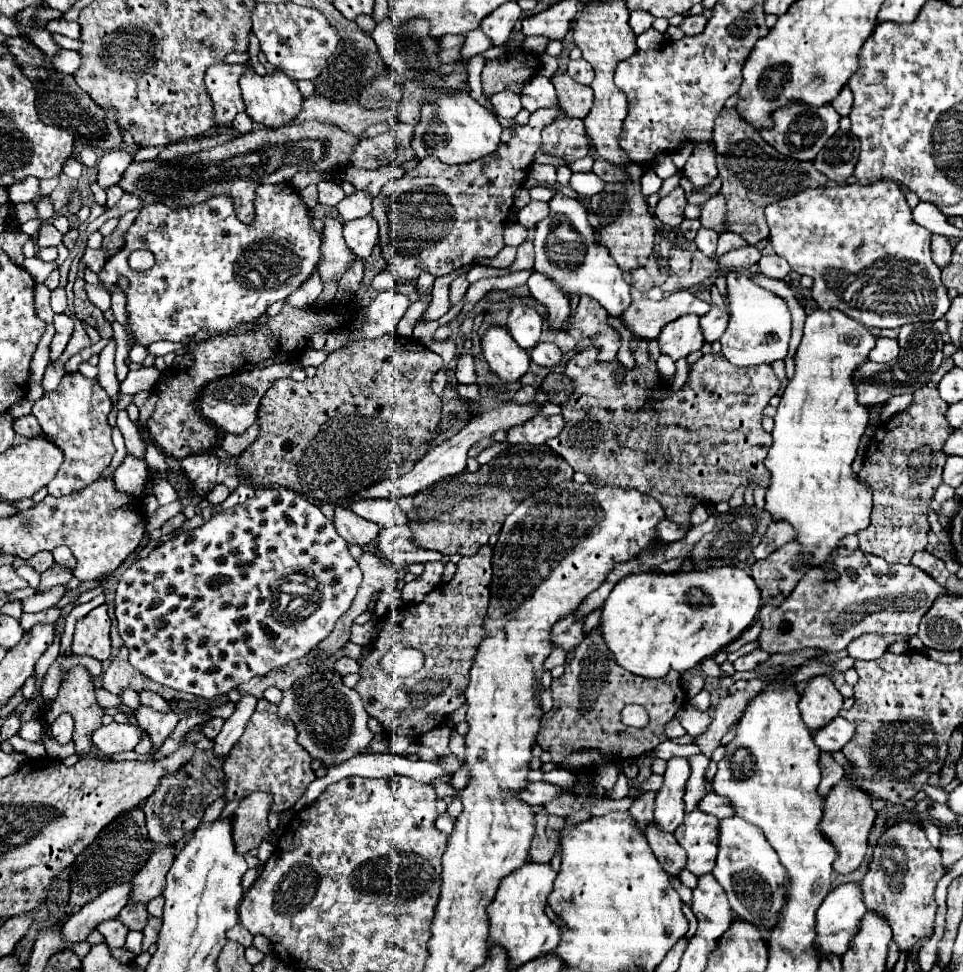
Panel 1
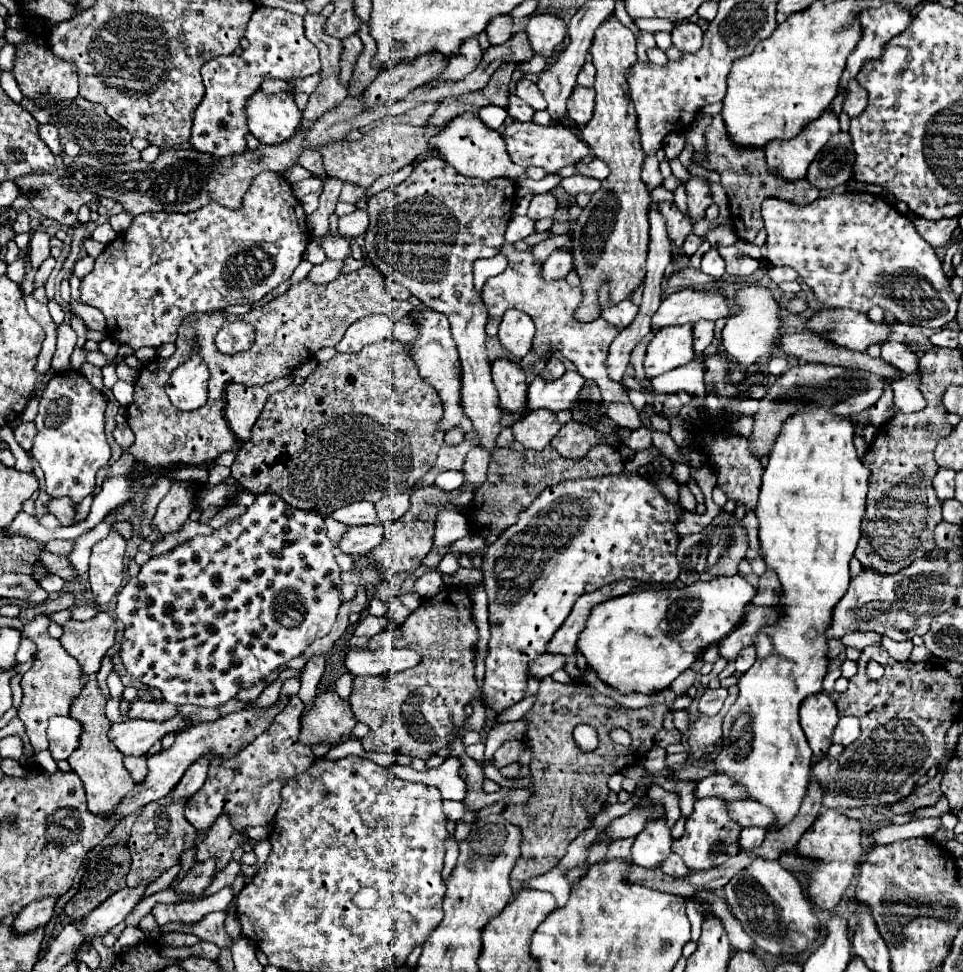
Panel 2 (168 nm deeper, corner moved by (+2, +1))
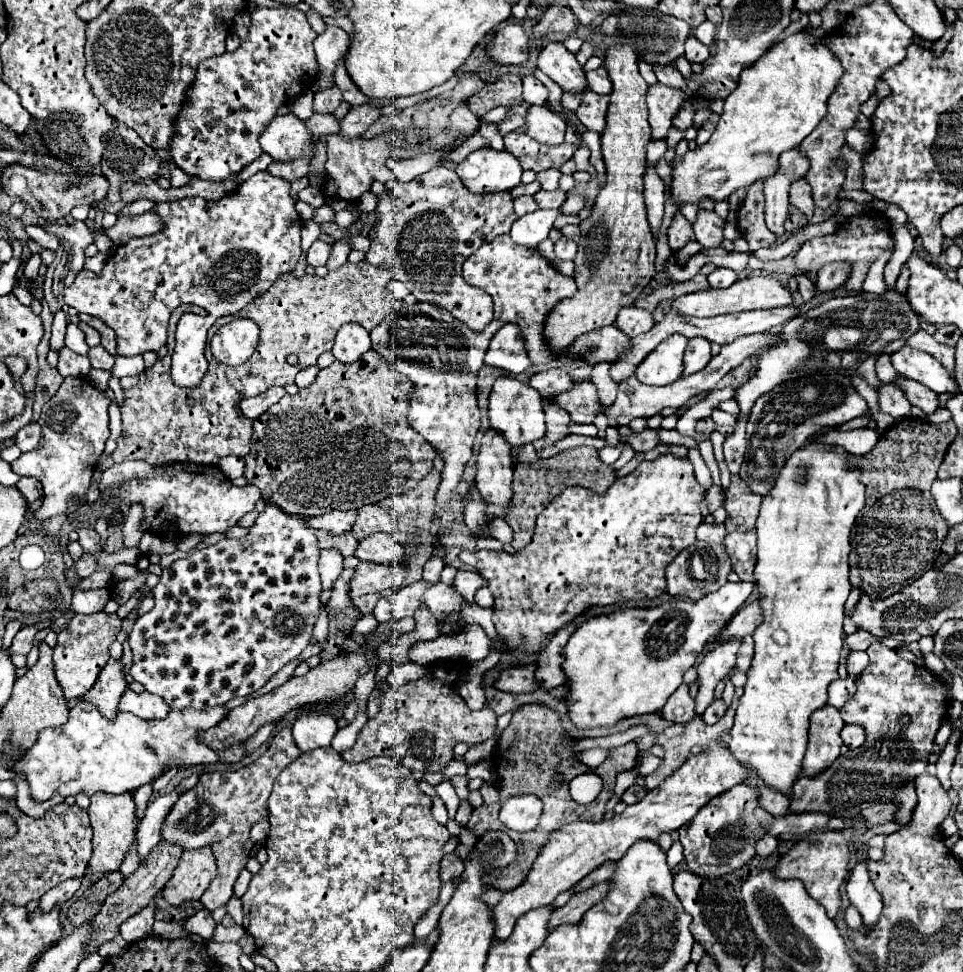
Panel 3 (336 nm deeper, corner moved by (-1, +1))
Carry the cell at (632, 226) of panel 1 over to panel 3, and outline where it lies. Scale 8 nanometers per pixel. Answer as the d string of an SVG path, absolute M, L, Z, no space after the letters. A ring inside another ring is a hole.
M613 45L605 53L603 67L613 83L605 129L601 133L601 151L607 167L607 181L601 187L591 215L581 221L579 251L575 257L575 275L579 291L563 299L545 321L545 339L555 351L563 351L575 337L605 325L613 325L621 307L633 305L645 285L655 277L655 241L647 223L643 203L645 149L651 141L647 123L645 93L647 83L639 75L637 57L629 45Z

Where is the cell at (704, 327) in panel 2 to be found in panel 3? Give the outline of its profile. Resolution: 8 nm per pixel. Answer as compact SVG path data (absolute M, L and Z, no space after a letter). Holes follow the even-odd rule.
M691 339L685 349L685 371L683 375L693 375L711 361L711 343L707 339Z

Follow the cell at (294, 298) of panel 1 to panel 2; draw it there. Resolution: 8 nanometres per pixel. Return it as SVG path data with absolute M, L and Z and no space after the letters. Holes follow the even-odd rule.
M324 261L320 265L314 265L308 279L314 279L314 283L330 283L334 281L342 271L342 261Z

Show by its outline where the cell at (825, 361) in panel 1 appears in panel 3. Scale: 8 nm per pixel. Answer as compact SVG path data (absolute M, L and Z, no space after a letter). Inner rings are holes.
M807 443L805 447L799 447L785 463L785 467L779 473L779 479L775 481L775 487L763 497L761 511L757 517L757 565L755 565L755 579L761 593L761 605L763 605L763 623L753 633L755 639L755 657L751 663L751 669L747 671L747 683L745 693L739 699L739 707L735 711L735 723L731 727L731 741L729 751L739 763L743 763L747 769L755 769L759 779L763 779L765 785L769 785L775 791L781 791L783 795L791 795L791 787L797 781L803 765L803 755L807 751L807 729L809 729L809 715L823 707L827 703L827 687L831 681L835 681L837 665L839 665L839 653L843 647L843 619L845 619L845 601L851 591L849 583L849 553L851 553L851 529L855 525L857 515L861 513L865 505L865 485L861 483L861 469L849 467L851 455L839 447L839 445L827 445L827 443Z

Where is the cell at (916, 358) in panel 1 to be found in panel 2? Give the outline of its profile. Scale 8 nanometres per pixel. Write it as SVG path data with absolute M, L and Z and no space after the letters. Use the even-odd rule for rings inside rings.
M802 363L790 367L784 375L780 375L766 391L764 399L760 399L760 407L754 413L754 427L748 437L752 445L752 455L756 459L764 459L770 455L780 431L782 423L792 417L798 407L824 407L832 415L850 417L854 413L860 413L864 409L870 409L882 395L882 385L886 379L862 379L862 371L846 369L846 367L834 367L834 365L822 365L822 363Z

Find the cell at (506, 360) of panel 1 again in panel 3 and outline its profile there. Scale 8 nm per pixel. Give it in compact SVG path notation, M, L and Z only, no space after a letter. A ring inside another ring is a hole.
M505 375L497 377L489 395L489 423L493 429L501 431L513 447L521 447L525 443L543 437L545 421L543 421L543 399L539 391L521 383L515 377L505 377Z

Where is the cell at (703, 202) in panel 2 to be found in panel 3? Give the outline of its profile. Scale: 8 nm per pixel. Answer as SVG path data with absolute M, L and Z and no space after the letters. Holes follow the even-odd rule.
M699 209L697 219L693 221L693 231L697 241L709 249L709 247L719 247L719 243L723 241L723 219L715 213L715 211L705 211Z

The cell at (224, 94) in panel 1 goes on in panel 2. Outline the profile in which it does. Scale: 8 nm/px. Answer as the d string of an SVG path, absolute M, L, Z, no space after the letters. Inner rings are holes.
M258 7L248 21L244 37L248 39L250 47L240 55L214 57L202 65L206 93L194 113L190 145L200 153L208 153L218 159L240 155L248 149L246 103L260 89L264 79L298 79L320 73L318 49L306 39L304 19L300 15L284 9Z

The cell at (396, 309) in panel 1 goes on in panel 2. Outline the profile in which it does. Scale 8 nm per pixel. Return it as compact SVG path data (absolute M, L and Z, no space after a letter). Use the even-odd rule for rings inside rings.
M368 315L354 321L342 341L336 345L340 353L358 353L364 345L378 343L392 337L392 321L386 315Z

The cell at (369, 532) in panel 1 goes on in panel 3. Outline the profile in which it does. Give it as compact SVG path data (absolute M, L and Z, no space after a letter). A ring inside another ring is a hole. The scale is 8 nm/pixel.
M379 531L359 541L355 557L361 561L399 565L403 563L403 547L393 539L393 535Z

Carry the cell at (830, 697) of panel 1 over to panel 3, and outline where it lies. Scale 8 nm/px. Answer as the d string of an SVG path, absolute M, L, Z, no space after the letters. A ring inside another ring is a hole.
M825 705L811 715L809 727L809 745L803 759L803 775L819 775L825 771L841 753L841 729L843 719L839 709L833 705Z

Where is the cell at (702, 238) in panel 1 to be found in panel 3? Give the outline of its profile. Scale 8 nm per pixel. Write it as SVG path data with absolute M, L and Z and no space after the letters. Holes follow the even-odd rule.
M717 267L713 273L707 275L707 279L709 279L709 285L711 287L731 287L737 281L737 275L731 269Z

